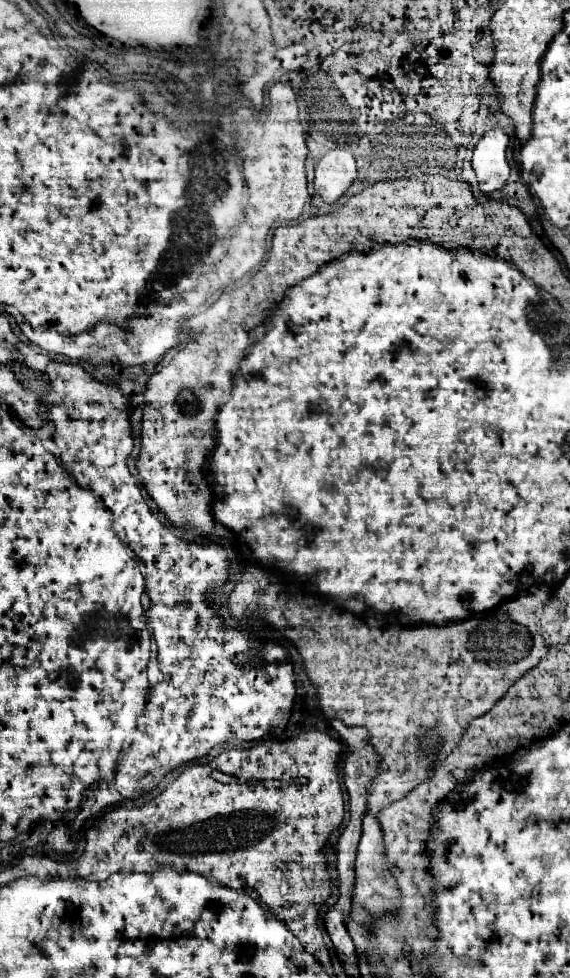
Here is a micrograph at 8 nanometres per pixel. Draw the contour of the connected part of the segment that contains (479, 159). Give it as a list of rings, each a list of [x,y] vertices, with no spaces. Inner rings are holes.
[[[495,126],[479,140],[473,150],[473,170],[479,180],[481,192],[499,190],[509,178],[509,164],[505,158],[505,150],[509,144],[509,134]]]

